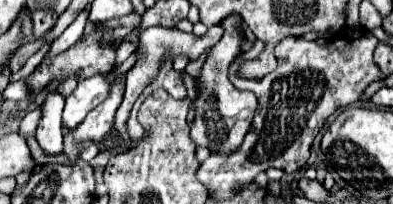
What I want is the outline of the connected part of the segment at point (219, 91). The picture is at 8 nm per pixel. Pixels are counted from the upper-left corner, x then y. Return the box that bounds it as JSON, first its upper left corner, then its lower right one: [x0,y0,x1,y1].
[190,17,258,153]

